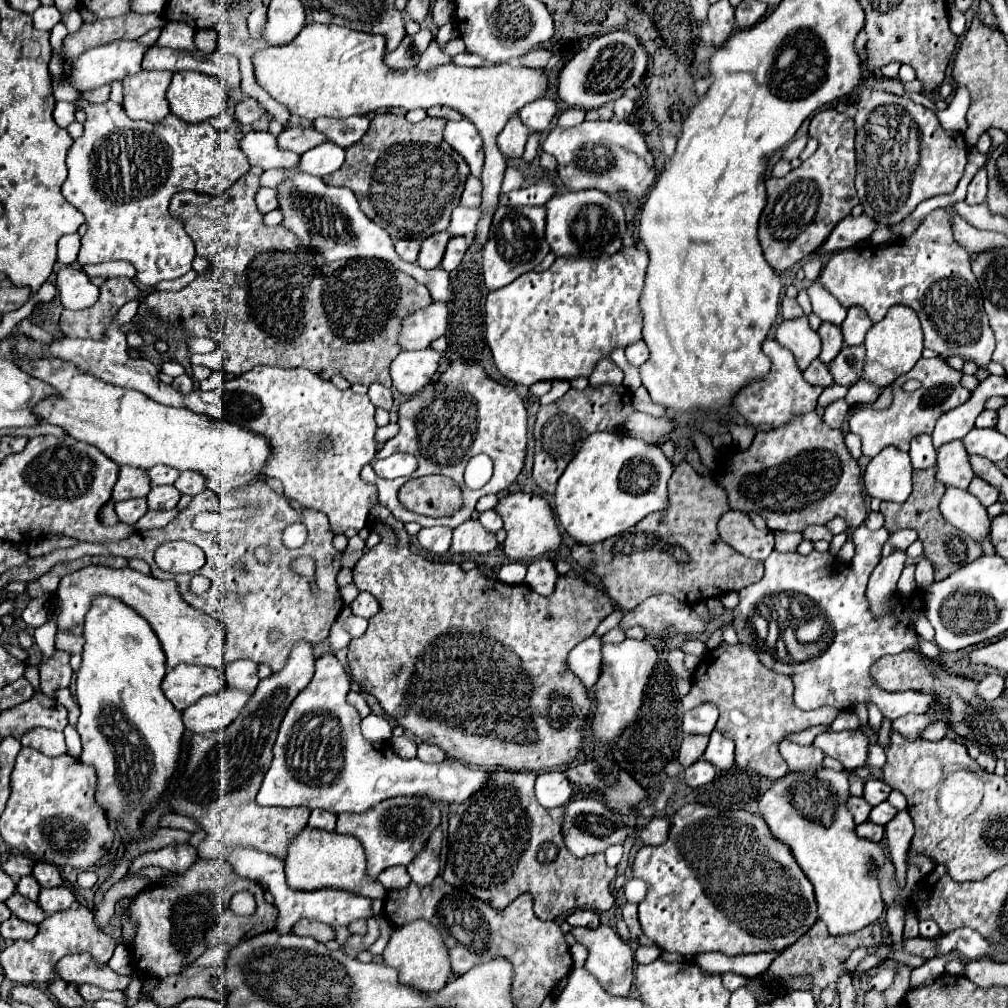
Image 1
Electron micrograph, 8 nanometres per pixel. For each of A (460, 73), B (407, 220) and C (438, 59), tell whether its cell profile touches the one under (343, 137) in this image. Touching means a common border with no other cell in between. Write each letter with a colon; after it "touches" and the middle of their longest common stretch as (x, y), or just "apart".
A: touches (338, 118)
B: touches (361, 138)
C: apart

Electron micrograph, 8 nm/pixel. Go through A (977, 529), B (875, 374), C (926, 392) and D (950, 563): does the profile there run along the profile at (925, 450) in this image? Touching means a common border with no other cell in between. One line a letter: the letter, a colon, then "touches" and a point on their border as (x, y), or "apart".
A: apart
B: apart
C: touches (914, 437)
D: touches (924, 468)

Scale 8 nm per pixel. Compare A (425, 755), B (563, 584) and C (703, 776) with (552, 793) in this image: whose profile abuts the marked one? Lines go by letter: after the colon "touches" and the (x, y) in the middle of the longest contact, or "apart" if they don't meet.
A: apart
B: touches (554, 769)
C: apart

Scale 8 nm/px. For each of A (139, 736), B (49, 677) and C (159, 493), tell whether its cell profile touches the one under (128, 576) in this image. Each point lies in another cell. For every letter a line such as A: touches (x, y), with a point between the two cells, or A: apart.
A: touches (138, 614)
B: touches (64, 650)
C: apart

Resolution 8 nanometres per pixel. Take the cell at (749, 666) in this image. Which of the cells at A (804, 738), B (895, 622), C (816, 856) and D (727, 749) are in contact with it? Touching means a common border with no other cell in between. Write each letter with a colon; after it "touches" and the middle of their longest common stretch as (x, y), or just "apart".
A: touches (805, 729)
B: touches (790, 678)
C: touches (780, 778)
D: touches (732, 740)

